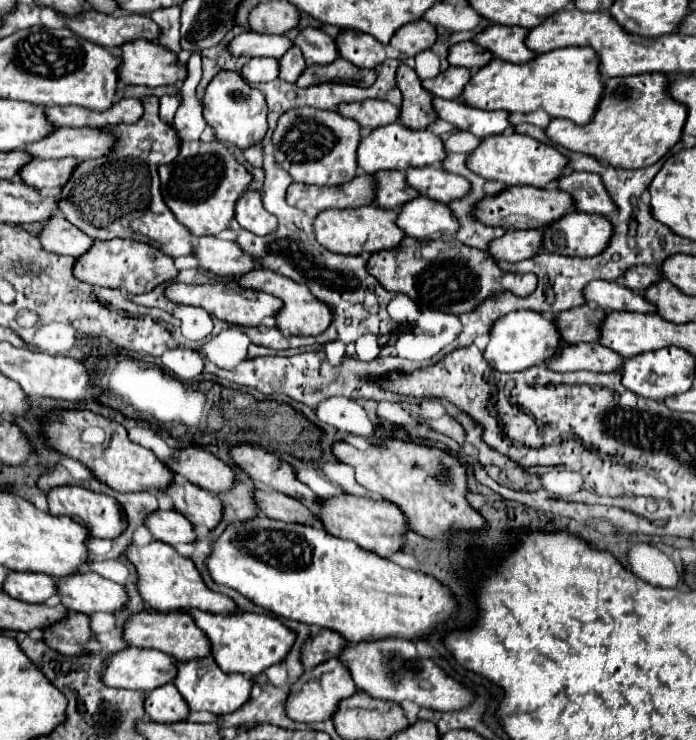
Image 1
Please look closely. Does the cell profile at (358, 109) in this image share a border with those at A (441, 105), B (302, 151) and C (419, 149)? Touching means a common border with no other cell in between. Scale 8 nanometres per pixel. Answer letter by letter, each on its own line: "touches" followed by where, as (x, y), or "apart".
A: apart
B: touches (350, 118)
C: touches (383, 125)

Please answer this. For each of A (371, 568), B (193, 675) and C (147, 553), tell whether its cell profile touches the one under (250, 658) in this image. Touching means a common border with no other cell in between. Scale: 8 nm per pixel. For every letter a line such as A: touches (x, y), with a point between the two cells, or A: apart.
A: touches (271, 613)
B: touches (226, 672)
C: touches (210, 612)

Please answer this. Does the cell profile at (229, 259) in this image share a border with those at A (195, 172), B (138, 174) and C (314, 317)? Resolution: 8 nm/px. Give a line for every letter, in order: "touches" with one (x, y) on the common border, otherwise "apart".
A: touches (206, 235)
B: touches (194, 247)
C: touches (249, 271)

